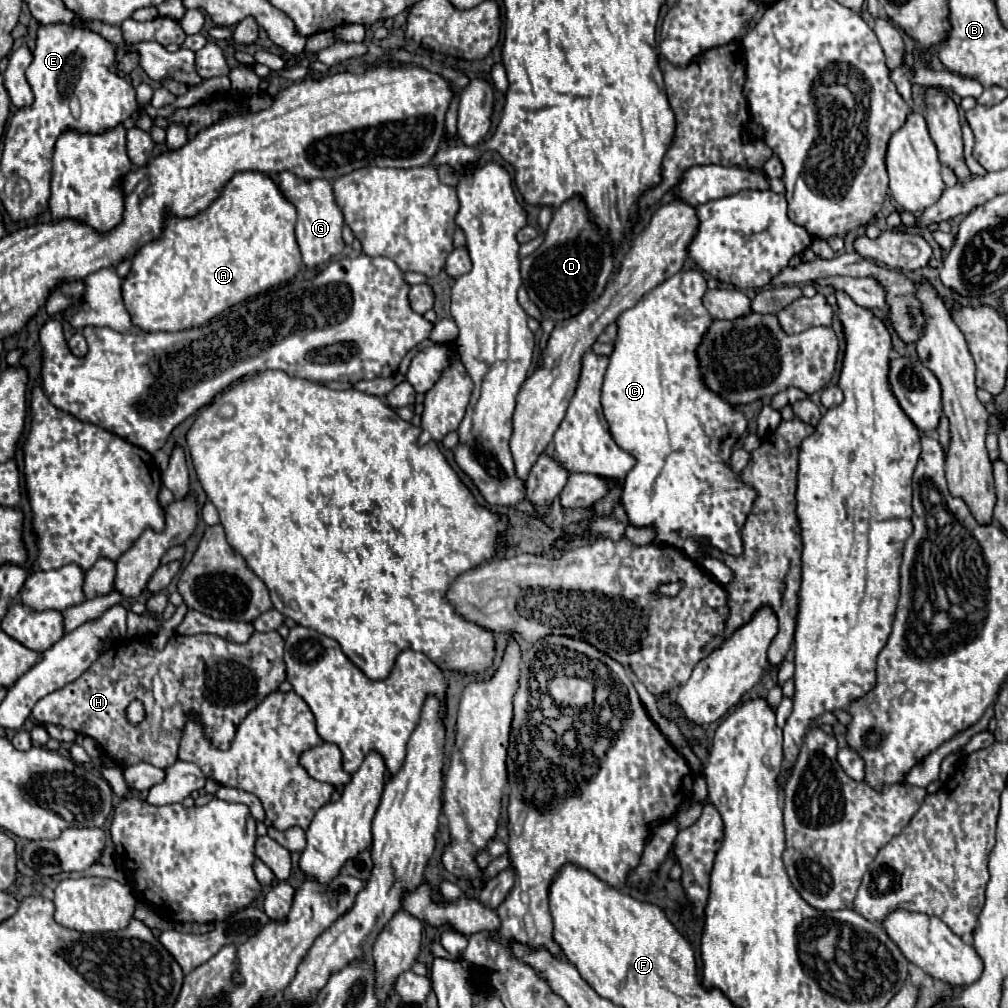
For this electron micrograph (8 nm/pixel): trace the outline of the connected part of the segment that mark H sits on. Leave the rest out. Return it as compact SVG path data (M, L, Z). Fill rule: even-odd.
M275 630L253 632L245 644L227 642L213 634L175 634L167 640L163 650L153 648L149 636L127 638L125 644L117 644L117 650L109 648L99 654L75 682L41 698L33 708L33 718L39 724L59 724L77 734L91 736L121 768L139 762L167 768L177 760L181 730L191 708L201 714L211 742L221 750L229 748L235 728L245 714L285 680L283 644L283 638ZM153 680L159 680L157 686L161 686L165 696L161 716L157 710L157 718L153 718ZM133 700L143 702L147 712L147 718L137 726L127 722L125 716Z

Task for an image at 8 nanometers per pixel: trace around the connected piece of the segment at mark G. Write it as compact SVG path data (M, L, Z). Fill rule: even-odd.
M281 172L273 176L273 180L279 186L281 194L297 208L297 216L299 216L297 218L297 244L303 254L303 264L307 268L315 268L327 262L331 256L339 254L343 250L343 240L341 240L343 210L339 210L339 204L335 202L331 182L325 178L305 180L291 172Z

